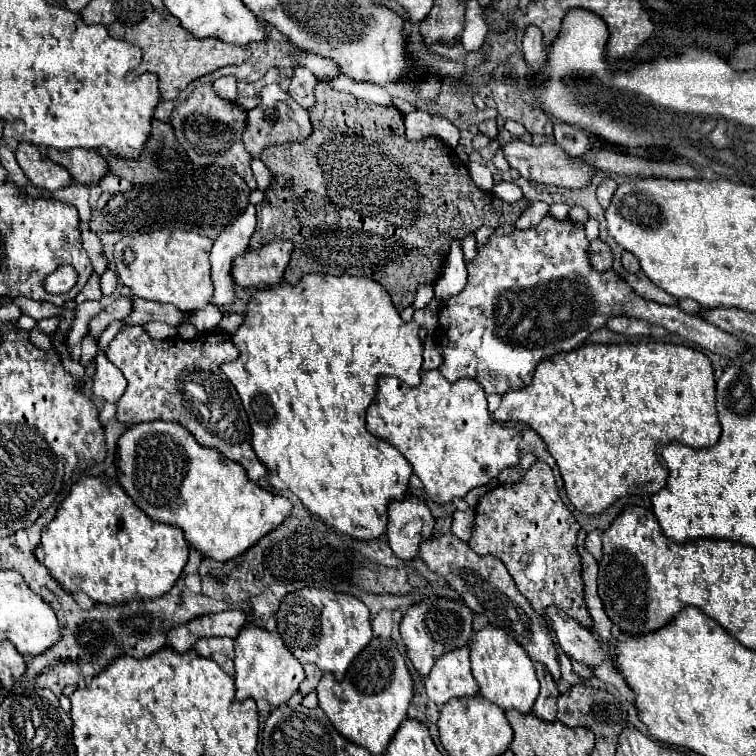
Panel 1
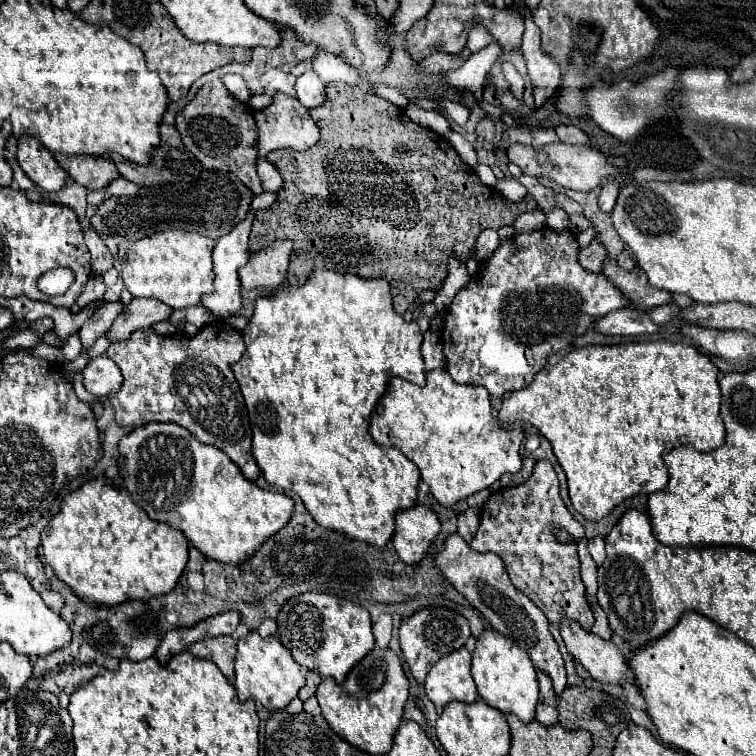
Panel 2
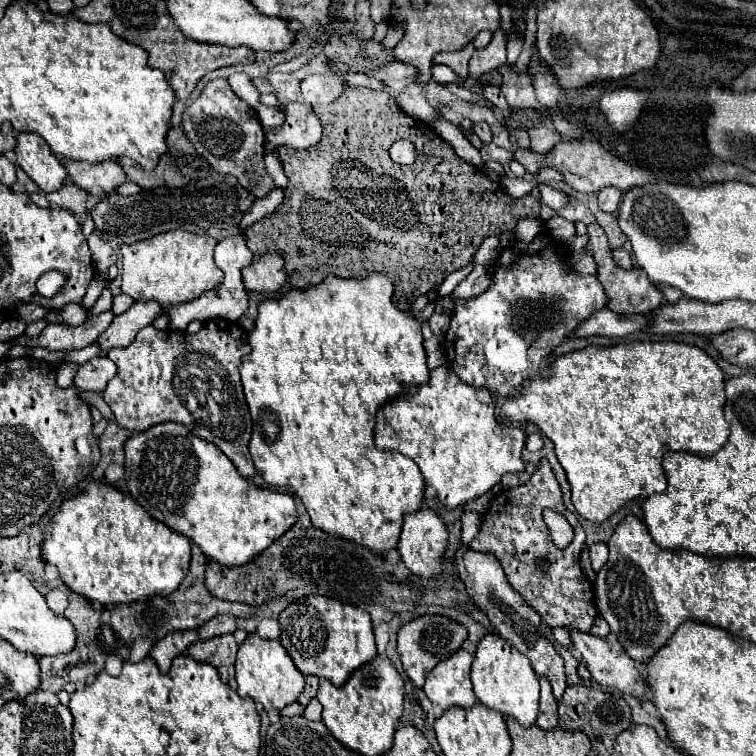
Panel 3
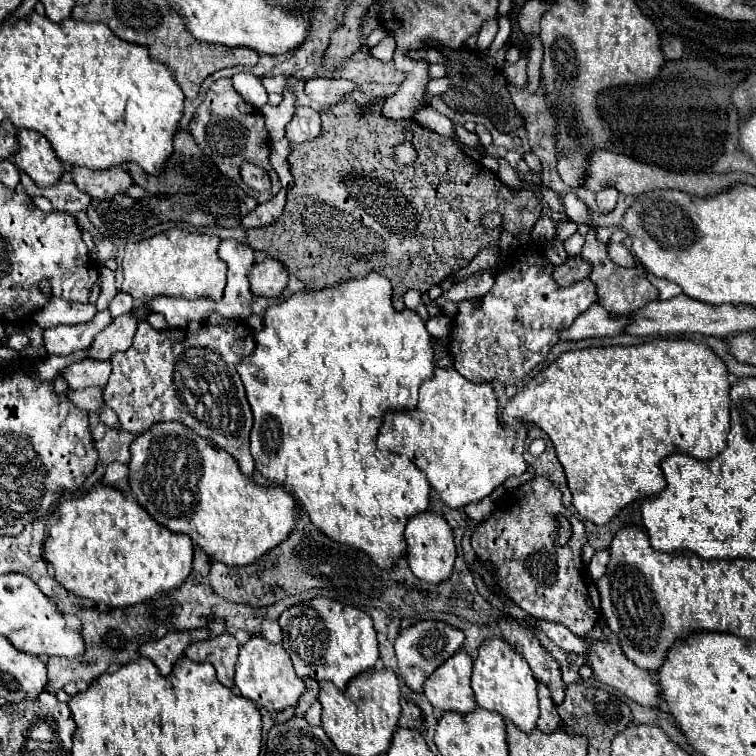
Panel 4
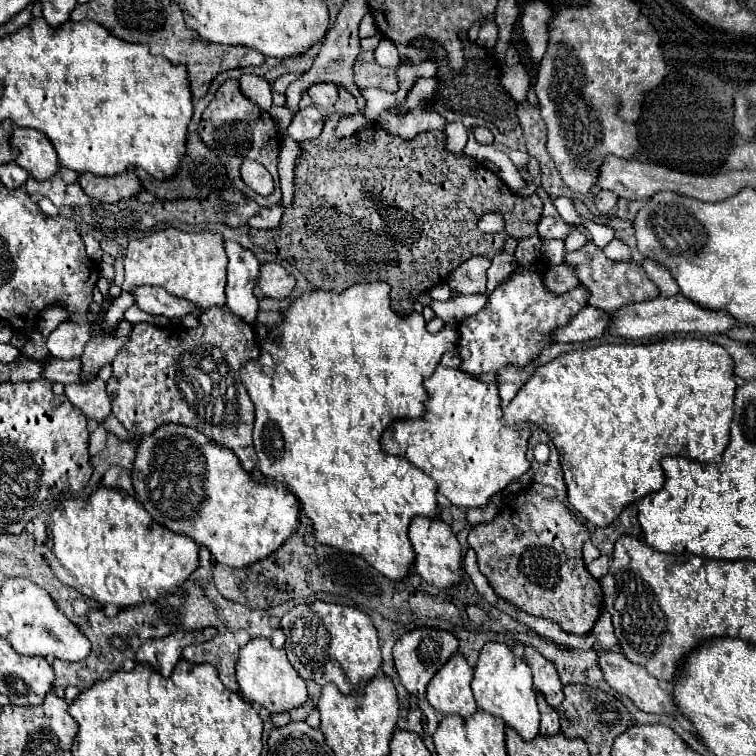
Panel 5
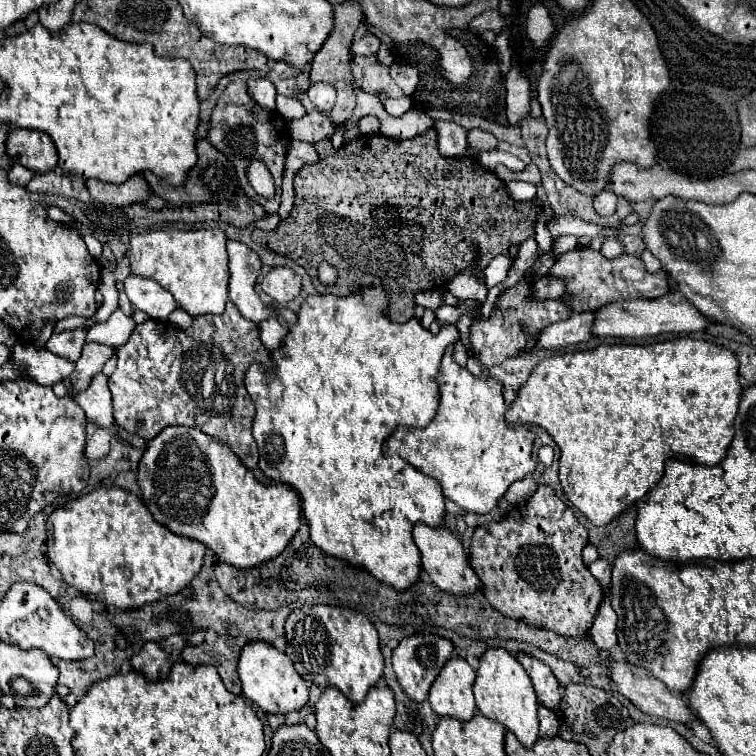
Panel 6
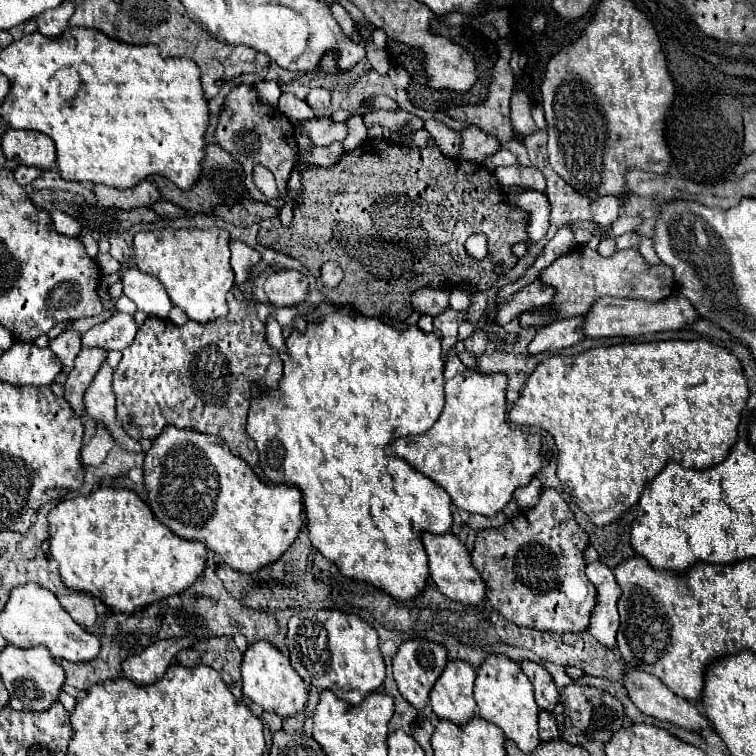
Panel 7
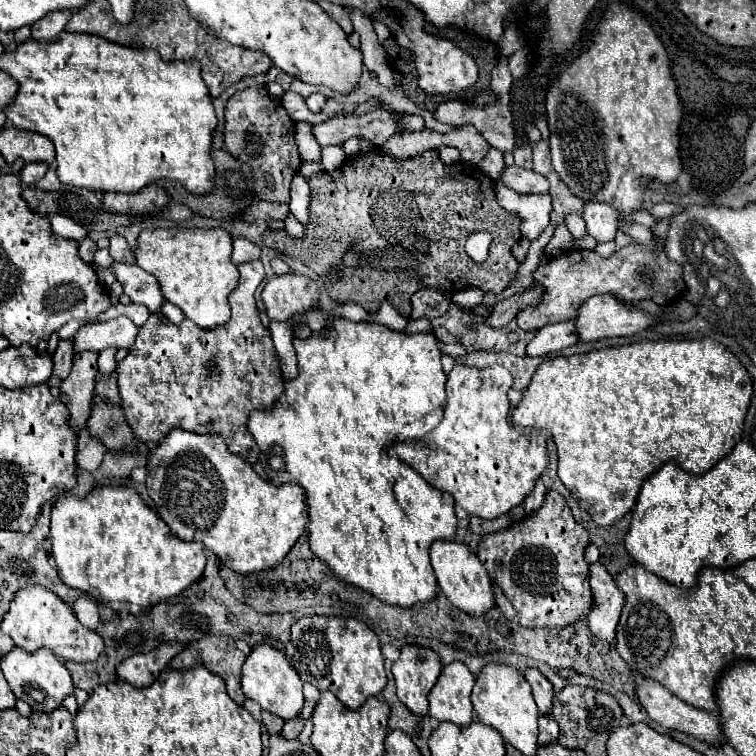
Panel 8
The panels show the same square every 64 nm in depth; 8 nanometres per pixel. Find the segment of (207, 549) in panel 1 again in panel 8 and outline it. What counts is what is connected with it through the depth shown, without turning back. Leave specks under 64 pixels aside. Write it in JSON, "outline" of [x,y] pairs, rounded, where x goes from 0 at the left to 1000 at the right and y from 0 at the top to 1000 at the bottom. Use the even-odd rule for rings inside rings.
{"outline":[[[228,566],[228,571],[222,571],[196,603],[193,646],[206,667],[209,683],[235,712],[270,717],[270,722],[291,741],[302,741],[302,751],[315,759],[331,759],[368,749],[389,717],[402,706],[407,690],[405,669],[399,677],[399,667],[405,664],[402,648],[397,643],[362,643],[347,635],[323,606],[302,598],[296,579],[286,574],[257,574],[241,566]]]}

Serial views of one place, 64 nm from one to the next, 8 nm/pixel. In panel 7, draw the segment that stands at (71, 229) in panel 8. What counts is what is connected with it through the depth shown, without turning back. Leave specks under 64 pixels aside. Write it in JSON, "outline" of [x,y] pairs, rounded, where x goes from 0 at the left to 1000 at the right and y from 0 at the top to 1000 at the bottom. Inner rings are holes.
{"outline":[[[79,278],[69,280],[66,286],[69,286],[71,299],[77,302],[77,307],[82,307],[82,310],[87,310],[87,312],[106,312],[106,302],[108,302],[108,299],[106,299],[95,286],[90,286],[90,283],[79,280]]]}

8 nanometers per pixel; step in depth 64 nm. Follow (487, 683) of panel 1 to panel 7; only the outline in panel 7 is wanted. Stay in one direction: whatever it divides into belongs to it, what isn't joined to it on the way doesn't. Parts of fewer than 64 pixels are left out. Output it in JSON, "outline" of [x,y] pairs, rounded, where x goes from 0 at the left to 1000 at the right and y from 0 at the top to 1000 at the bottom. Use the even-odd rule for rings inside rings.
{"outline":[[[648,865],[638,881],[630,886],[627,923],[632,931],[632,947],[664,963],[667,974],[680,979],[688,992],[704,995],[712,979],[712,931],[706,926],[704,905],[698,894],[693,894],[690,884],[675,873],[672,868]]]}

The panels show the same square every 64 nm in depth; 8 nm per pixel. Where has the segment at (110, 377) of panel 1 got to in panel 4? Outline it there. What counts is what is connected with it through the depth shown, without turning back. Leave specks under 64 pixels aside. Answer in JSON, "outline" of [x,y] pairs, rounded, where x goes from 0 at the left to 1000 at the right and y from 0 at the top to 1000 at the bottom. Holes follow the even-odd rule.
{"outline":[[[108,476],[90,487],[85,487],[79,495],[90,503],[90,511],[95,516],[108,516],[116,511],[138,513],[148,492],[148,481],[143,476]]]}

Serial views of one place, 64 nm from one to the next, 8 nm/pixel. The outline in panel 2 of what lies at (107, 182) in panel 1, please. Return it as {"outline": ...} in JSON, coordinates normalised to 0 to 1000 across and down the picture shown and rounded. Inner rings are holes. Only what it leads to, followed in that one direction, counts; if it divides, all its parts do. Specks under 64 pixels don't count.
{"outline":[[[153,235],[140,246],[140,254],[146,259],[175,259],[175,257],[183,254],[183,246],[169,241],[169,238],[164,238],[164,235]]]}

